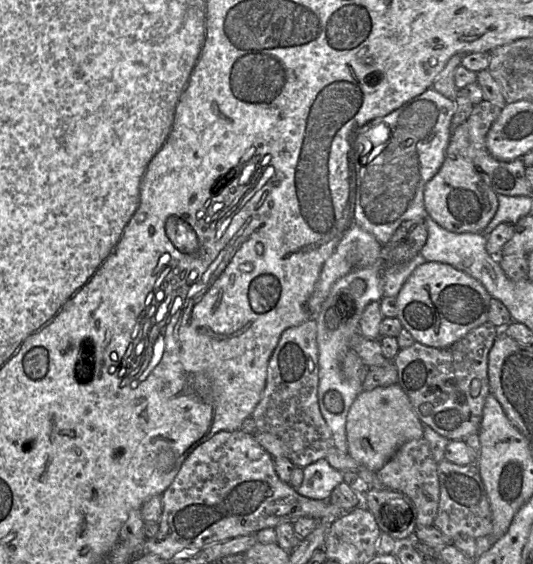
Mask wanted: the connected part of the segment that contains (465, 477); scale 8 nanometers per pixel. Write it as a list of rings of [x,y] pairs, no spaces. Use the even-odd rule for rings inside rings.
[[[444,459],[438,462],[438,476],[440,497],[434,526],[450,541],[460,536],[476,539],[491,535],[492,513],[477,465],[458,465]]]

